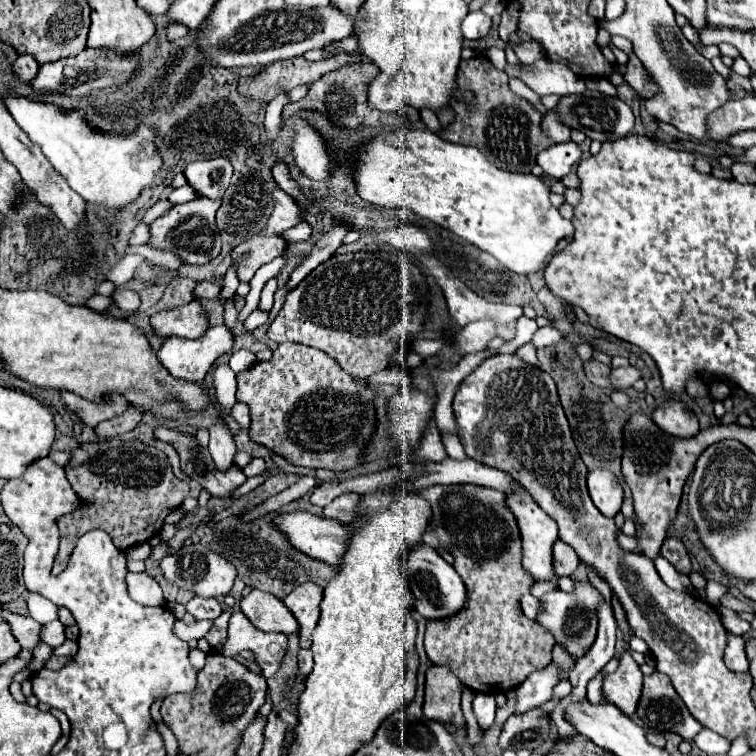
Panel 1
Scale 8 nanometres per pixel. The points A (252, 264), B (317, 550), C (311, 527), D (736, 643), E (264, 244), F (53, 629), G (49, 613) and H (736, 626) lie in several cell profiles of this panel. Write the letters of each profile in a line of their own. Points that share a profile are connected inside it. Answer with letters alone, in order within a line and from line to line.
A E
B C
D
F
G
H

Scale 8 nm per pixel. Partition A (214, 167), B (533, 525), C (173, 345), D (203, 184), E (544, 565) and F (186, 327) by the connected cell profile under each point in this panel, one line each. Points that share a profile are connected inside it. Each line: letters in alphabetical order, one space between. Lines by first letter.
A D
B E
C
F

